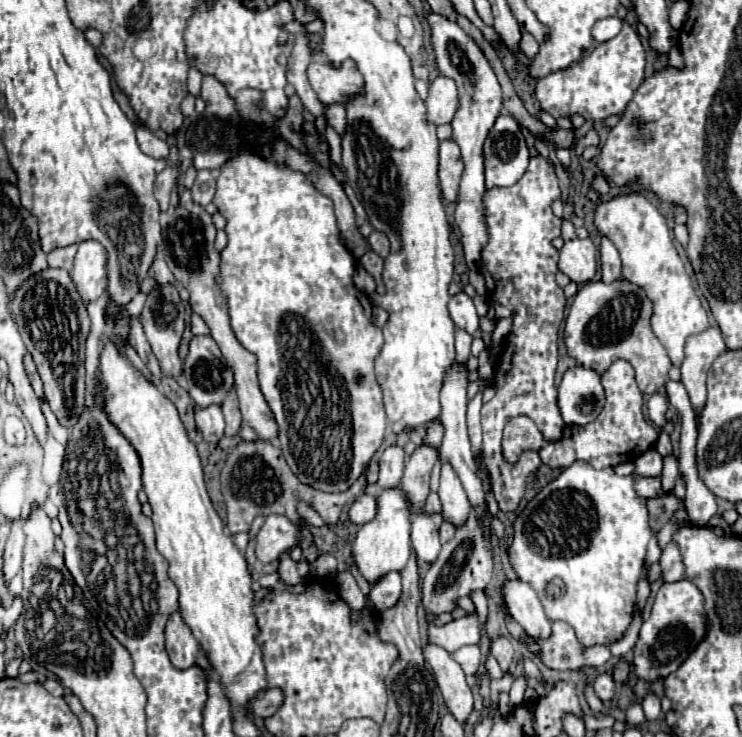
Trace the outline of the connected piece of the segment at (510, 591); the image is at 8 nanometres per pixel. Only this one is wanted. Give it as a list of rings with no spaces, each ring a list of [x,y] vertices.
[[[506,580],[504,596],[512,618],[536,640],[552,634],[552,622],[546,618],[538,594],[522,580]]]

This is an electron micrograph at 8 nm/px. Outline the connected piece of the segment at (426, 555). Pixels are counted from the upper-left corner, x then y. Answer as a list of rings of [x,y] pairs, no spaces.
[[[428,514],[414,516],[412,520],[412,546],[420,560],[432,564],[436,562],[440,554],[440,540],[438,540],[438,528],[430,520]]]

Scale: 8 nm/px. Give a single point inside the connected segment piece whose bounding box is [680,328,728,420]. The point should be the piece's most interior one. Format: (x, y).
(701, 349)

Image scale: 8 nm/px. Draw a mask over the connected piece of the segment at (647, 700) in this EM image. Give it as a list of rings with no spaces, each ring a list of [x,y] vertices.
[[[648,692],[644,696],[644,700],[642,700],[642,710],[644,710],[644,714],[646,714],[648,720],[660,718],[662,716],[662,712],[660,712],[660,698],[654,692]]]

